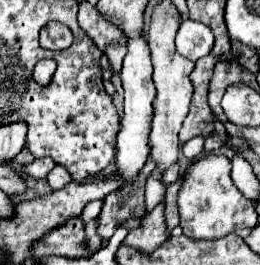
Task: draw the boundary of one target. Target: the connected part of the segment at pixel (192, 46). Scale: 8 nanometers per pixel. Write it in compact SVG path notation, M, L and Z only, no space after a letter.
M184 20L180 24L178 36L176 36L176 48L182 56L196 62L206 54L210 54L212 46L214 46L214 34L206 24L194 22L194 20Z

